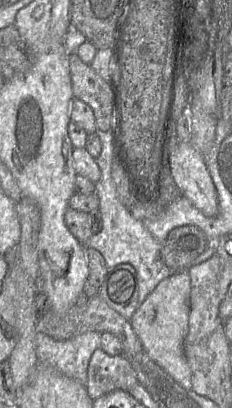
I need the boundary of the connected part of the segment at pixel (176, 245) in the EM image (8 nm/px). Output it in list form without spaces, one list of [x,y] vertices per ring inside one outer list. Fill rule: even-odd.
[[[194,225],[173,228],[161,243],[160,258],[173,270],[188,270],[208,246],[205,233]]]

